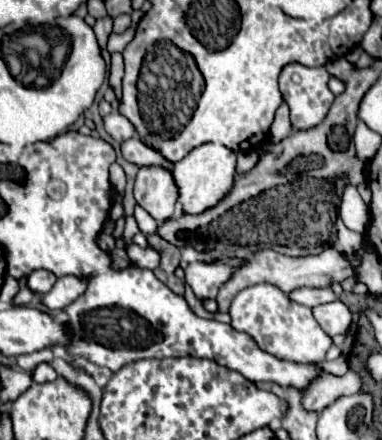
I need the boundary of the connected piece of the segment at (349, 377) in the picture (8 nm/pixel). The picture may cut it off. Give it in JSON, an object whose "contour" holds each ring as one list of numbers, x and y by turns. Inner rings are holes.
{"contour":[[351,368,343,376,333,376,329,372,323,372,319,380,311,380,311,388,307,388,307,394,303,396,303,406,307,410,321,412,325,406,329,406,339,396,359,392,361,386,363,386,361,376]]}

